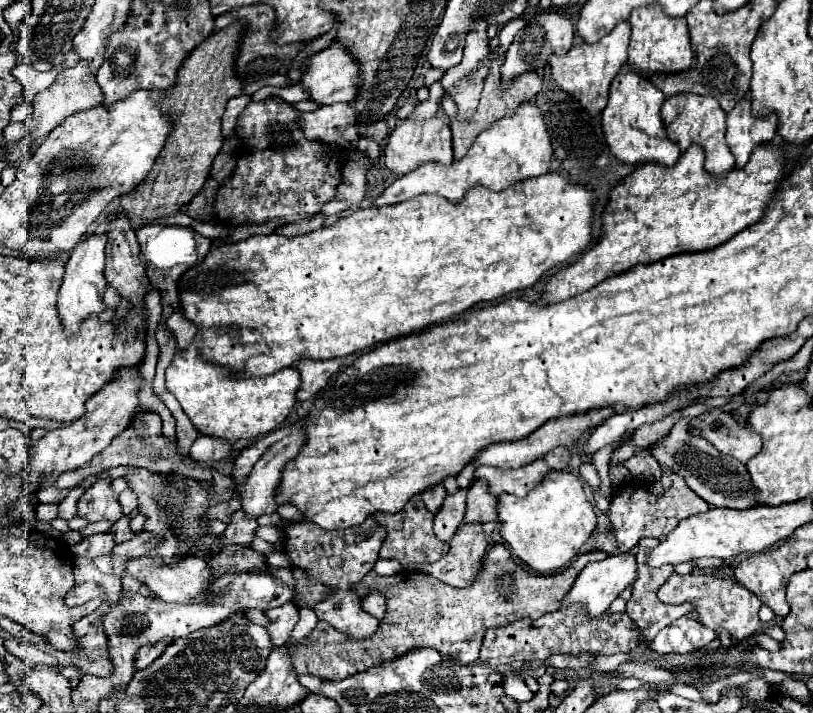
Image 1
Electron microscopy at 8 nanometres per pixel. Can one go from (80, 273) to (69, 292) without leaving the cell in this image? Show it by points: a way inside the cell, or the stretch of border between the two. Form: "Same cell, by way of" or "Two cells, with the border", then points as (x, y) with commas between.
Same cell, by way of (75, 283)

